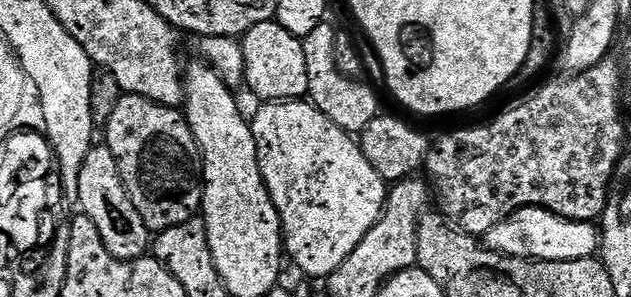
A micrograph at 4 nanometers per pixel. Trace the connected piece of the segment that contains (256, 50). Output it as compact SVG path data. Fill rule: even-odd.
M274 19L266 23L258 23L250 27L250 31L242 38L244 47L244 80L247 88L252 88L261 98L261 102L295 101L308 97L308 76L306 75L306 55L301 38L290 35L286 27L282 27Z

